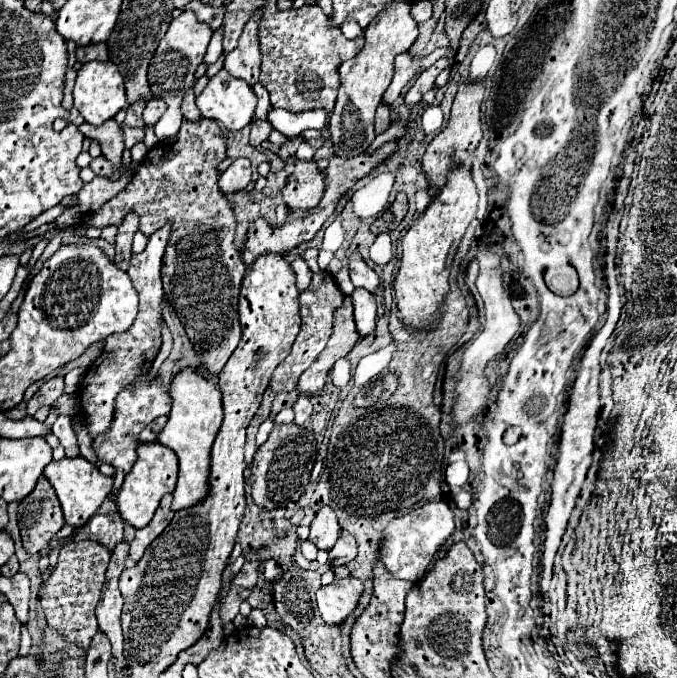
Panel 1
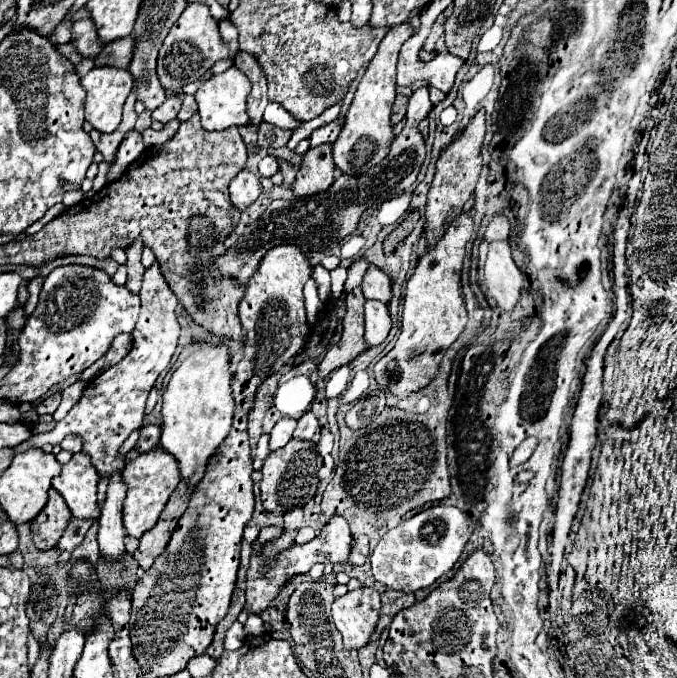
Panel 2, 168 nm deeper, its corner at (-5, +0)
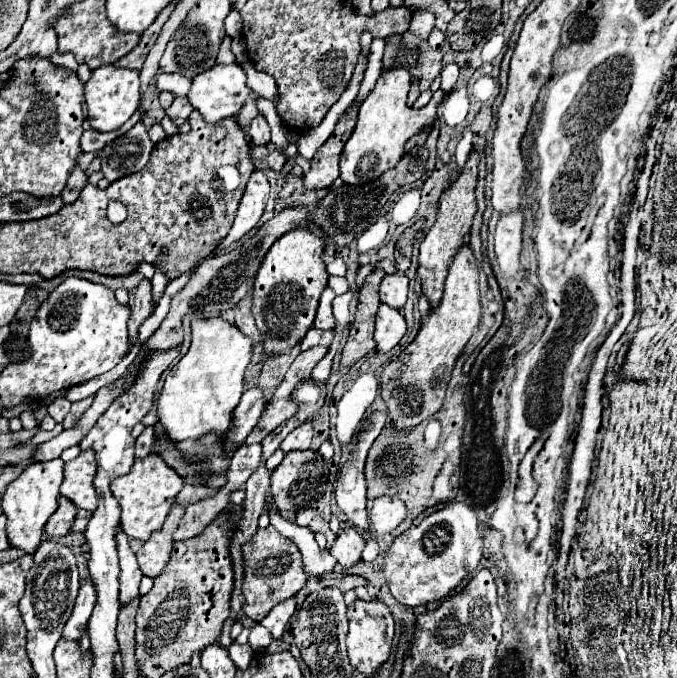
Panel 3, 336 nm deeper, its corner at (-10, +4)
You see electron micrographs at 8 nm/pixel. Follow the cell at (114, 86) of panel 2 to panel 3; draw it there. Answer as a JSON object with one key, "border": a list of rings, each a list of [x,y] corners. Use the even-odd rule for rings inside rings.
{"border":[[[101,65],[91,73],[91,79],[85,83],[85,101],[87,117],[91,127],[97,131],[117,131],[137,109],[139,105],[139,75],[131,69],[119,69],[115,65]]]}

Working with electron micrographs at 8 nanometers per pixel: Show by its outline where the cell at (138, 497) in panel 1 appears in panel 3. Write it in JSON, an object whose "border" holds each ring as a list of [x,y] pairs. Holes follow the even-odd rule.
{"border":[[[149,453],[143,459],[135,459],[131,471],[123,477],[117,477],[111,483],[111,493],[117,497],[117,501],[121,505],[121,529],[129,537],[147,541],[153,531],[159,531],[163,527],[163,521],[169,515],[183,483],[185,481],[179,479],[177,471],[171,471],[171,467],[167,467],[167,463],[163,463],[161,455]]]}

